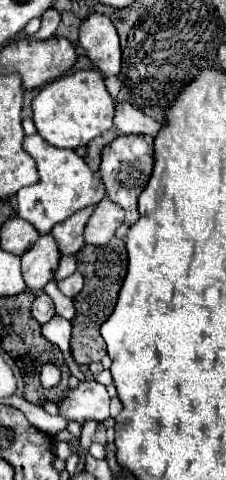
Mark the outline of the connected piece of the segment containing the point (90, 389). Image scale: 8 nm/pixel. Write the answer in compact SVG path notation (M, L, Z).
M82 381L78 389L68 391L60 403L60 415L66 421L84 423L88 419L106 421L110 417L110 397L104 385L96 381Z

